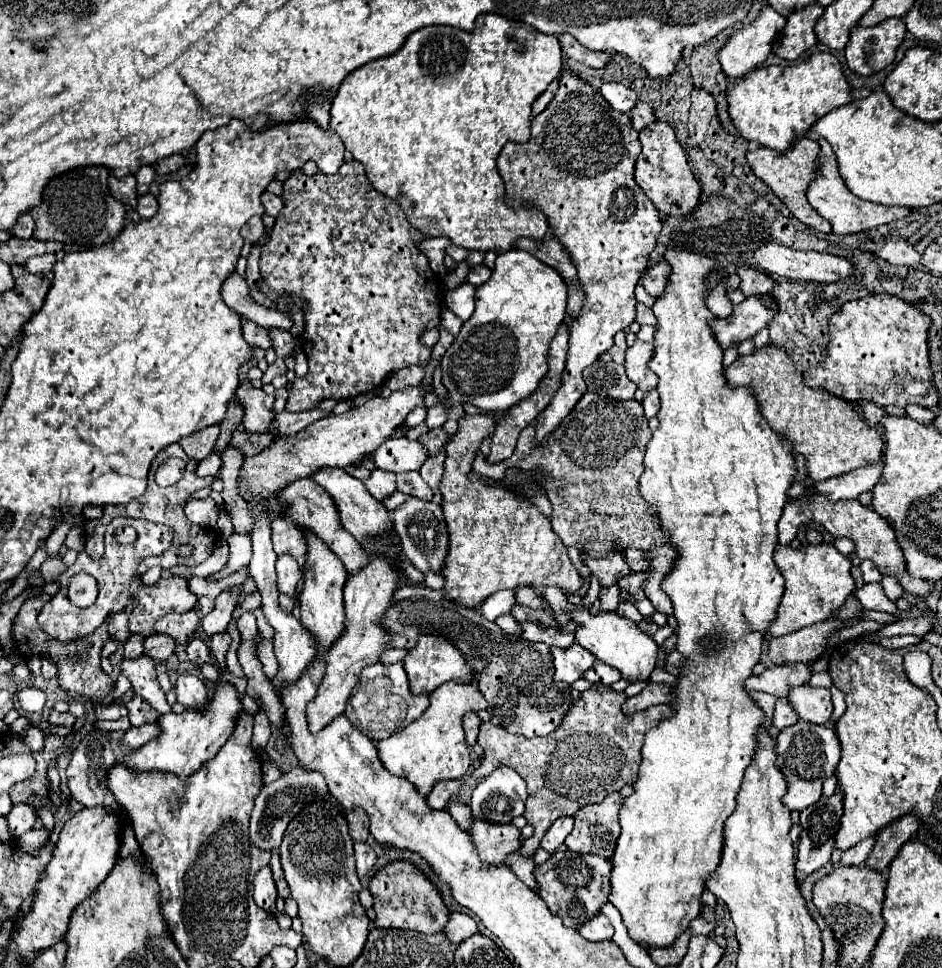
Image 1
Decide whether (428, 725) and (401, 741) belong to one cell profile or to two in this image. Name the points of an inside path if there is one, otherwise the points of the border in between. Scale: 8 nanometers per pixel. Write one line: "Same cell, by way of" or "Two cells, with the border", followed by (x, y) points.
Same cell, by way of (415, 734)

